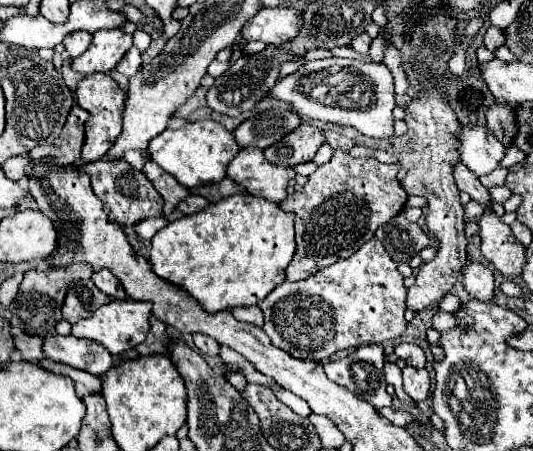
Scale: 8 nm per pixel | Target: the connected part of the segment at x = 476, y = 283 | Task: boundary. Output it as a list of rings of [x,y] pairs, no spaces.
[[[471,263],[467,265],[465,273],[463,273],[463,285],[467,289],[467,293],[477,299],[477,301],[493,301],[495,297],[495,279],[493,279],[493,271],[483,267],[481,263]]]

